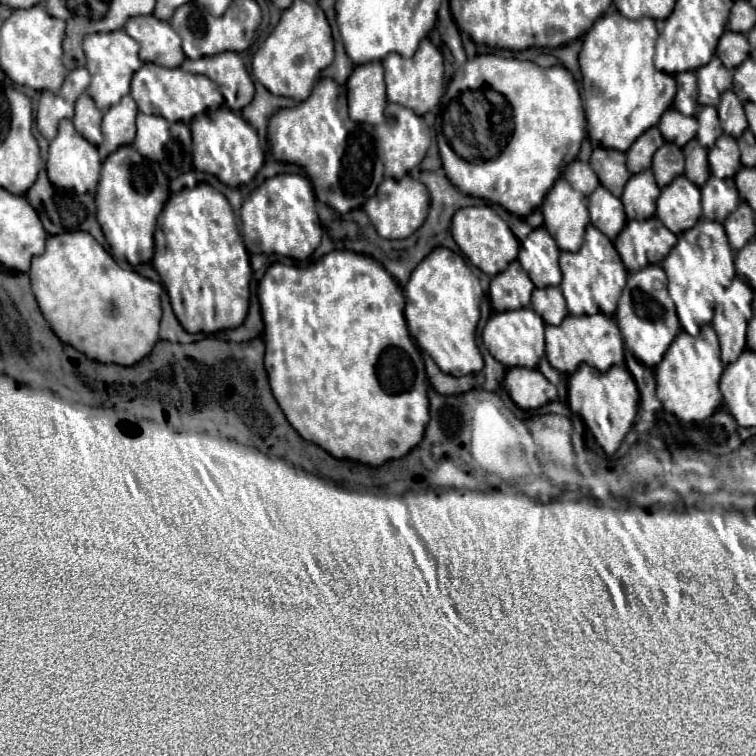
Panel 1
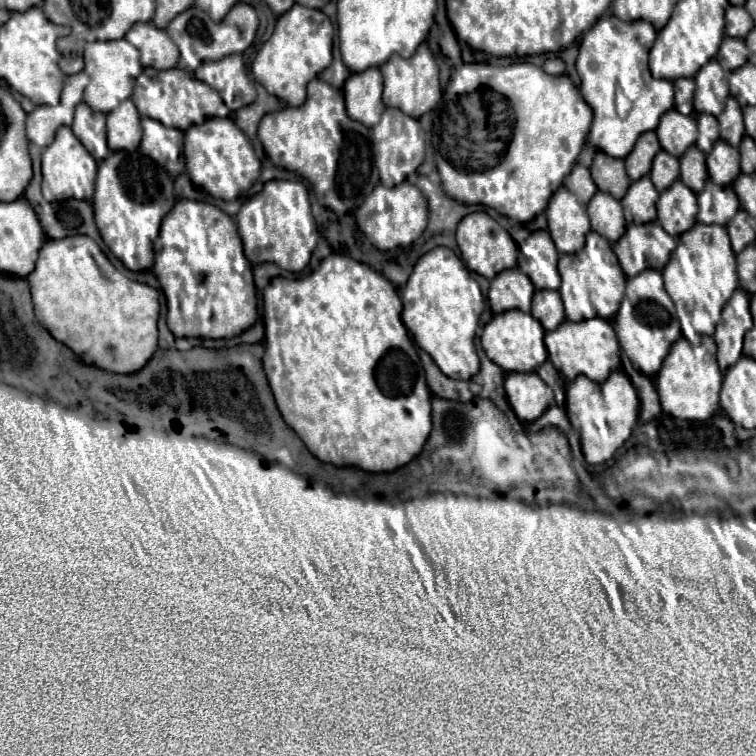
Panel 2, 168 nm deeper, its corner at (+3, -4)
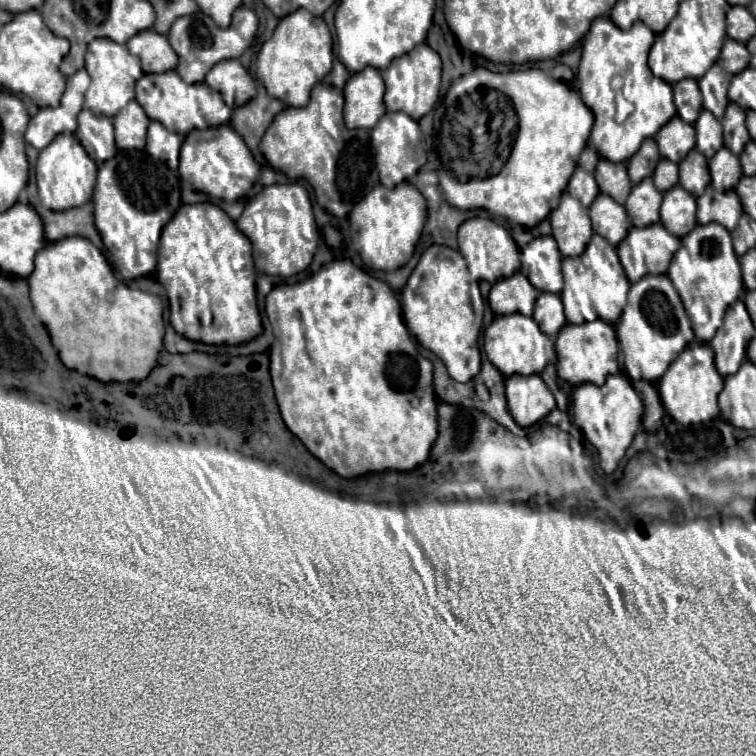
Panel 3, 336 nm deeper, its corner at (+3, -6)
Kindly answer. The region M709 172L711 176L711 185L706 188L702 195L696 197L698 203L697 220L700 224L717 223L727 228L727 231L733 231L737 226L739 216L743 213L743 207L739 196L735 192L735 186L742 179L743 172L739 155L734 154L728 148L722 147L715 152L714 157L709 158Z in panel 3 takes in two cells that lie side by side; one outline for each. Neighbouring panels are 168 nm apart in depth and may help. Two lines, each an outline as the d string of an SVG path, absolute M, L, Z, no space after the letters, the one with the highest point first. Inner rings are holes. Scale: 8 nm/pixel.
M719 148L714 157L709 158L708 166L711 187L714 191L722 193L722 191L735 189L738 181L742 179L743 172L739 155L734 154L728 148Z
M709 185L702 195L696 197L696 202L698 203L698 223L703 225L710 223L721 224L722 227L727 228L727 231L733 231L735 229L739 216L743 213L743 207L735 189L722 191L722 193L720 193L718 191L714 191L714 188Z

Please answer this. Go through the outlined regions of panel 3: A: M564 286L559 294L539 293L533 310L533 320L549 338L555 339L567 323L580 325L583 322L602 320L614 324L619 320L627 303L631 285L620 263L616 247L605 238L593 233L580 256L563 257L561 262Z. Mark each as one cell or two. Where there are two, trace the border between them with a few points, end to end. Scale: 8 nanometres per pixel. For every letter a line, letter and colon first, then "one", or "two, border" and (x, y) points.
A: two, border (559, 294), (563, 308), (567, 322)

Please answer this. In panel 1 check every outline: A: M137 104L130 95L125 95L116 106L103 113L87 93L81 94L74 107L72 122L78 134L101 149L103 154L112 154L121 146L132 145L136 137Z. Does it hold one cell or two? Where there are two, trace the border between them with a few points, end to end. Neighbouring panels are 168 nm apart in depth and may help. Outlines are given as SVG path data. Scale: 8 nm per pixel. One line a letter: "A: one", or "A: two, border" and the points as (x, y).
A: two, border (104, 113), (100, 123), (100, 130), (103, 136), (100, 147)

